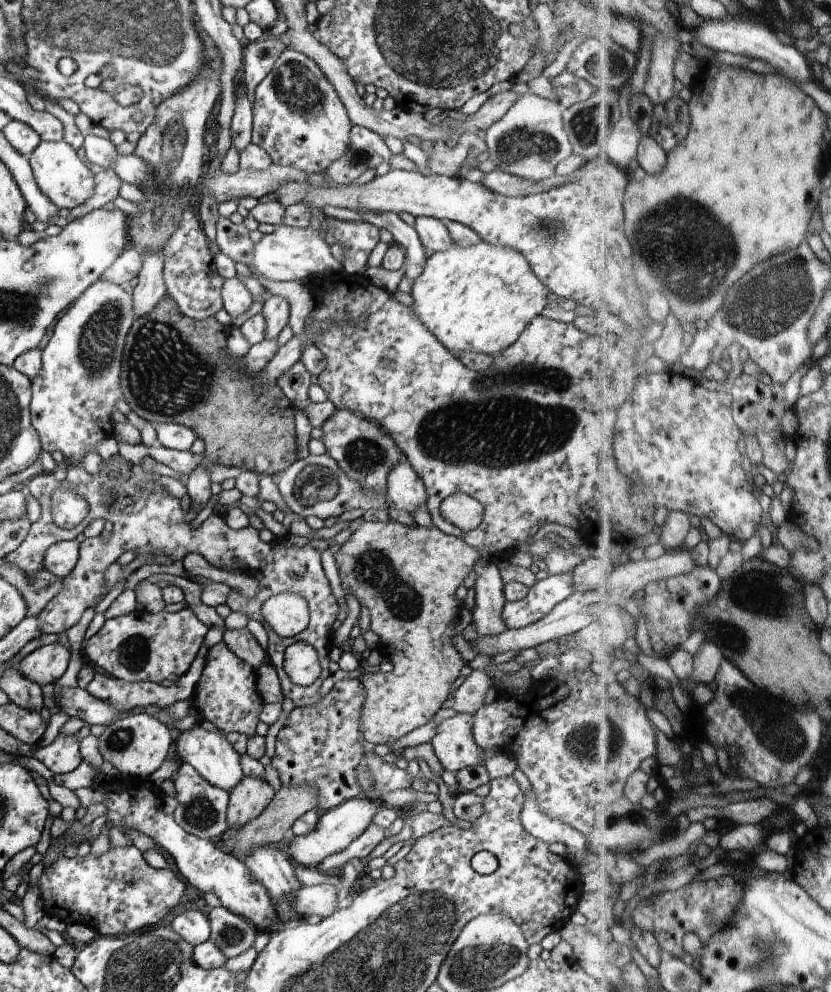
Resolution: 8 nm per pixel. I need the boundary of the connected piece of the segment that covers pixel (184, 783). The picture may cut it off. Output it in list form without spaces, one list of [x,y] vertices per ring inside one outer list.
[[[181,762],[173,780],[175,784],[178,806],[172,811],[175,821],[190,834],[200,839],[219,843],[226,834],[227,808],[229,805],[229,792],[210,784],[200,773],[188,763]]]

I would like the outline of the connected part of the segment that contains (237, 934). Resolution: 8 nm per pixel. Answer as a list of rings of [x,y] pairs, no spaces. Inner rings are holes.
[[[222,905],[209,914],[212,941],[226,956],[232,958],[254,945],[259,931],[248,919],[226,910]]]

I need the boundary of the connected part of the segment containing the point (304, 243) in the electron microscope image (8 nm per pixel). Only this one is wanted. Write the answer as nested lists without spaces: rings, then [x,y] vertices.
[[[282,224],[254,245],[253,259],[248,267],[255,278],[263,277],[276,282],[302,281],[316,275],[344,272],[342,264],[330,253],[330,247],[329,238],[321,230]]]

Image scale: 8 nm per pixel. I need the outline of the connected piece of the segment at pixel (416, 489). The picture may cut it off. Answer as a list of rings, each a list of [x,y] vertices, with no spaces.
[[[404,457],[387,476],[385,492],[388,506],[407,510],[410,514],[427,504],[427,492],[422,480]]]

